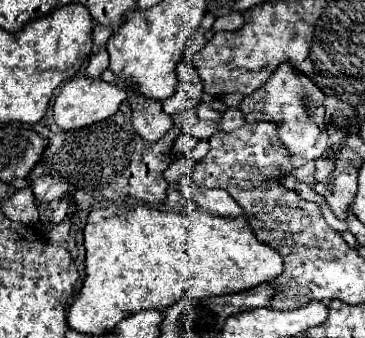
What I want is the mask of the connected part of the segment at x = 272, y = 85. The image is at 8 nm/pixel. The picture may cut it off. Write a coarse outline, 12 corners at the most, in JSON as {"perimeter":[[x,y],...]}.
{"perimeter":[[280,64],[244,96],[246,120],[280,124],[296,168],[320,158],[324,92]]}

